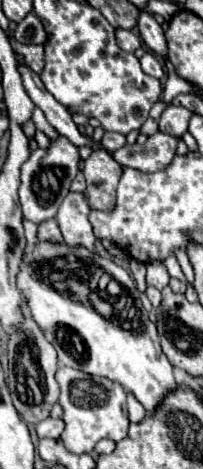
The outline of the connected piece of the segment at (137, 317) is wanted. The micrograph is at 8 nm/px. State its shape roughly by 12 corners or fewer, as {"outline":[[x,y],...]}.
{"outline":[[26,251],[18,287],[60,365],[118,381],[152,413],[180,385],[130,273],[94,263],[134,297],[106,319],[40,277]]}

